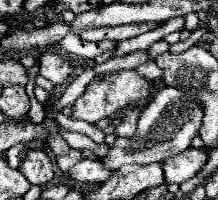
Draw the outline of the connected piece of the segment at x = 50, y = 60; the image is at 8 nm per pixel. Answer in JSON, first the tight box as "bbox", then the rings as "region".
{"bbox":[39,51,75,85],"region":[[[47,51],[39,57],[39,75],[49,79],[55,85],[67,81],[73,75],[73,69],[75,69],[75,65],[57,53]]]}

